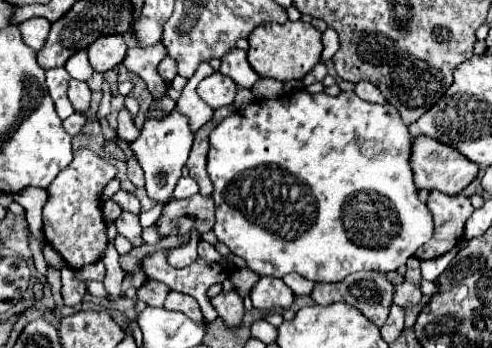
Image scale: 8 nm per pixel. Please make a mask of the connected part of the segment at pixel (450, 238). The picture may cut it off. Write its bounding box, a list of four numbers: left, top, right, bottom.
[417,191,473,259]

